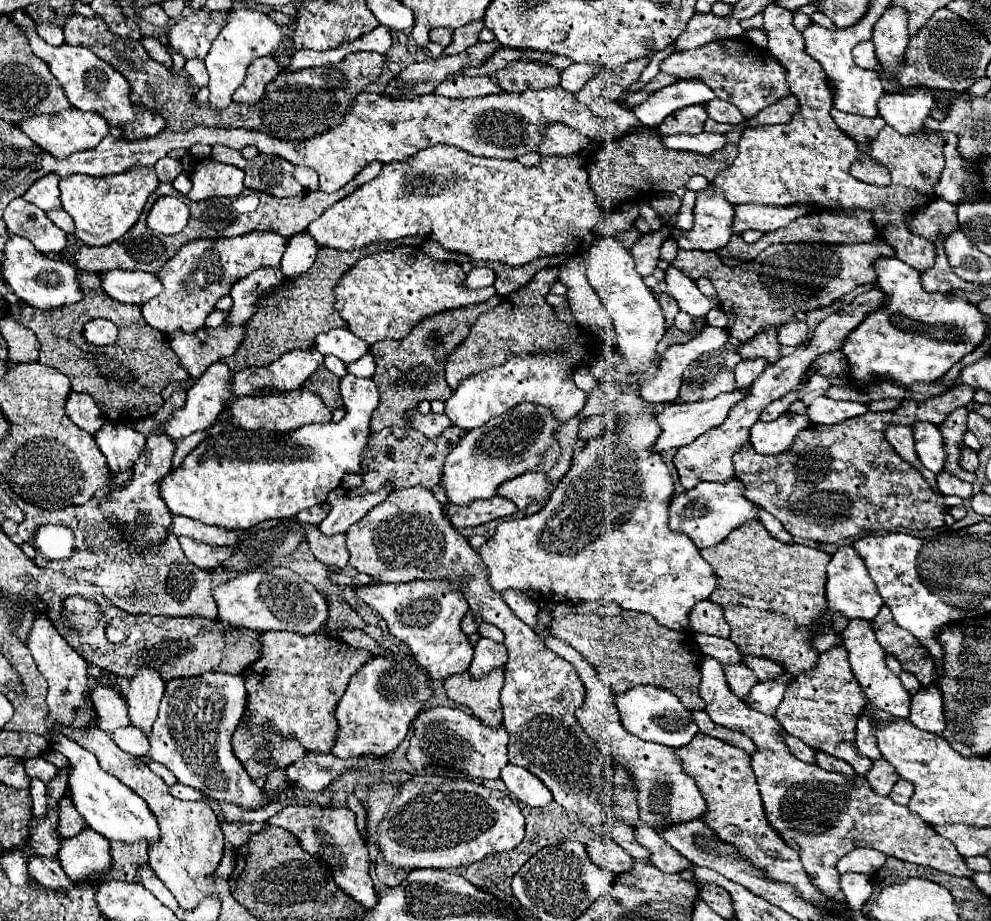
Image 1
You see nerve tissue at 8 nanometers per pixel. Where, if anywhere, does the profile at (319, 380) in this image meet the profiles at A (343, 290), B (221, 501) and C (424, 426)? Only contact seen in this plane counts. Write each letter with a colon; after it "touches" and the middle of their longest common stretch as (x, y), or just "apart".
A: apart
B: touches (340, 392)
C: apart

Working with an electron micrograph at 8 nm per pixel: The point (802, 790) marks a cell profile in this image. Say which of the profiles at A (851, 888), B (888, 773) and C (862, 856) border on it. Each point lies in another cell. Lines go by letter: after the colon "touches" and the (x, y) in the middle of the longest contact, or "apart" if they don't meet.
A: touches (842, 890)
B: touches (874, 790)
C: touches (855, 848)

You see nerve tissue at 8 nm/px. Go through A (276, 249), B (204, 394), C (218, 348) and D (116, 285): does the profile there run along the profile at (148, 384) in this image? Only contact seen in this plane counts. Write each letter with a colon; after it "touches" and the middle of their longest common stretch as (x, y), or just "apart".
A: touches (150, 326)
B: touches (141, 418)
C: touches (178, 357)
D: touches (111, 298)

